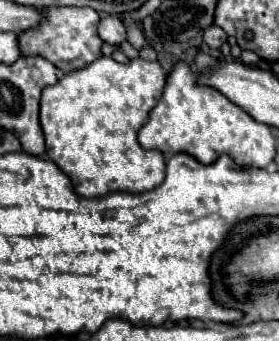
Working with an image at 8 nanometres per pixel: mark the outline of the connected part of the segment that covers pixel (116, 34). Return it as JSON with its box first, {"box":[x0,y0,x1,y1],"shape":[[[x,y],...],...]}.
{"box":[98,16,126,46],"shape":[[[104,16],[98,24],[98,34],[106,44],[120,46],[126,42],[126,28],[118,16]]]}

